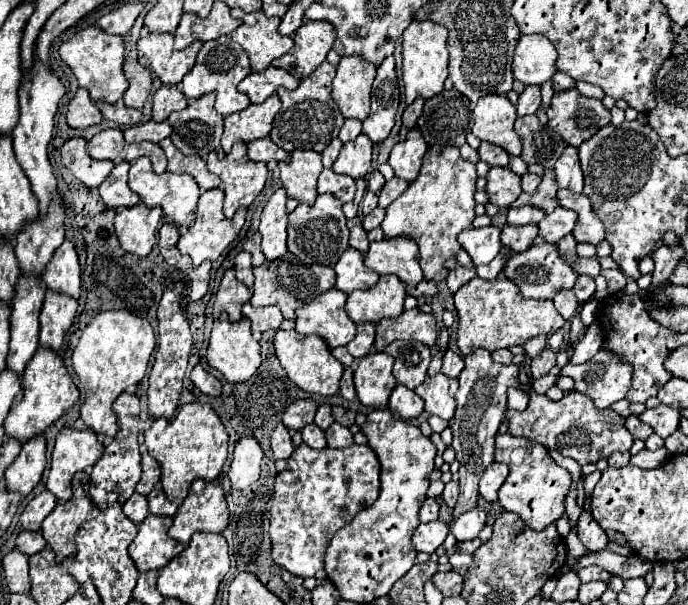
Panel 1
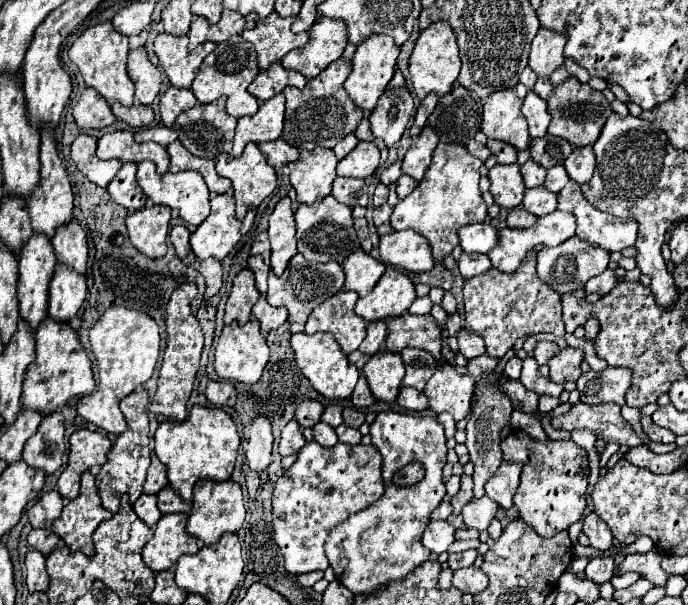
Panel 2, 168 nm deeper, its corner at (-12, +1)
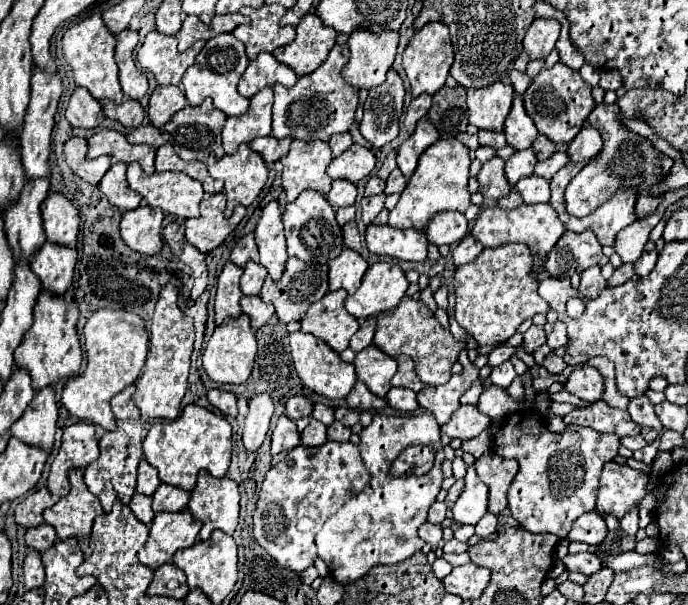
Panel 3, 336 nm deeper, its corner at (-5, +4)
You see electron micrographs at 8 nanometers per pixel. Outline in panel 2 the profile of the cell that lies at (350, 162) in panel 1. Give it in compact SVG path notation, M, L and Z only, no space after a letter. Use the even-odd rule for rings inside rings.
M360 141L346 159L338 163L338 175L368 179L380 163L380 151L372 141Z

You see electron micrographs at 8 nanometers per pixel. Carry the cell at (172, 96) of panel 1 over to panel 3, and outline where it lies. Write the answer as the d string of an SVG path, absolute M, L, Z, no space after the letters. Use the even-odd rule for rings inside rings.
M157 86L149 98L147 112L149 112L151 124L161 128L181 108L185 108L185 96L179 86Z

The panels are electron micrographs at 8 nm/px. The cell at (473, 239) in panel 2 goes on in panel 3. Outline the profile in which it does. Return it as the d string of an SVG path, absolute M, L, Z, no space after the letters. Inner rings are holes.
M441 212L435 214L427 224L427 240L435 246L457 244L469 232L469 222L461 212Z

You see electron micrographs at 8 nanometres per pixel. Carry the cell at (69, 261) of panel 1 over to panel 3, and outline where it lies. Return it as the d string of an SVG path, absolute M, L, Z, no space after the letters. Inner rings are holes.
M49 194L41 204L43 228L49 242L75 248L79 232L79 212L63 194Z

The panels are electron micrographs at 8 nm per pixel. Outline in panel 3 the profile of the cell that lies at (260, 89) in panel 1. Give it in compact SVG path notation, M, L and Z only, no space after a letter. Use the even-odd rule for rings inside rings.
M261 52L255 60L249 62L247 70L243 72L243 76L239 80L237 90L239 90L241 96L251 98L265 86L273 86L273 84L293 86L295 82L297 82L297 76L295 76L295 72L291 68L277 62L273 58L273 54Z

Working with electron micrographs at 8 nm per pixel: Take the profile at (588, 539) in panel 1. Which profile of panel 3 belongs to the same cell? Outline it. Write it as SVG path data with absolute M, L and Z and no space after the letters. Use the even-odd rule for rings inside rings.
M597 512L583 514L581 518L577 518L577 522L573 522L573 530L569 532L567 538L585 542L589 546L599 546L607 538L605 520Z

